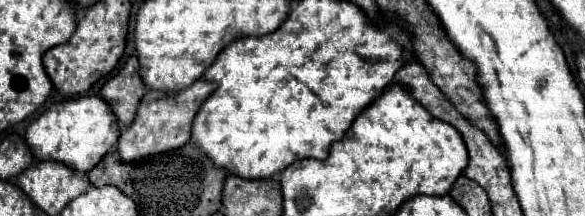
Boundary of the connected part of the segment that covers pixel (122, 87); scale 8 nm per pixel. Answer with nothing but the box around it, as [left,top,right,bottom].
[100,64,146,128]

